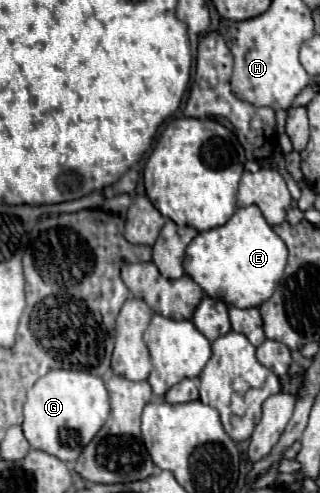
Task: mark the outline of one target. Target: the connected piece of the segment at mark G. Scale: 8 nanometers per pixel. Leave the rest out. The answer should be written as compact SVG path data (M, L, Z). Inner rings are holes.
M49 370L43 378L39 378L27 392L25 402L25 420L23 420L23 434L29 440L31 448L43 450L63 462L75 462L81 450L93 440L99 428L105 424L109 416L109 394L99 376L79 372L79 370Z

